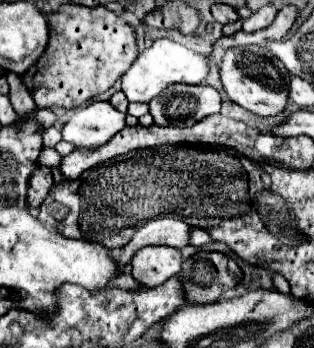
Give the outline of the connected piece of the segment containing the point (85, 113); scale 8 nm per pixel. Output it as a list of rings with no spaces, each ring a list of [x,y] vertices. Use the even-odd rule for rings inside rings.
[[[92,102],[86,108],[78,108],[62,128],[62,140],[76,148],[98,148],[124,128],[126,114],[110,106],[110,102]]]

